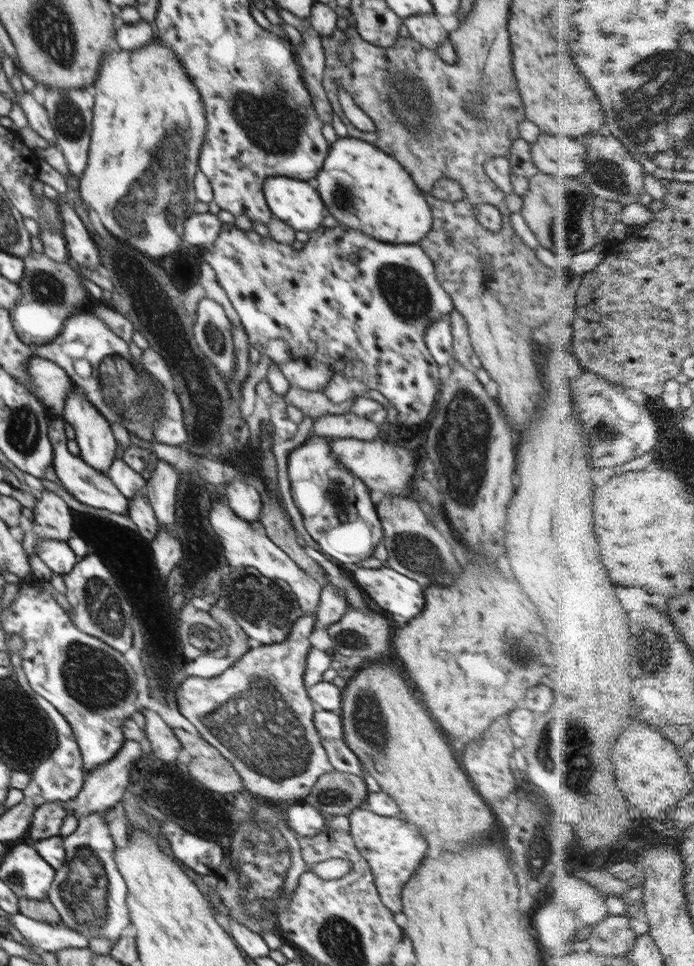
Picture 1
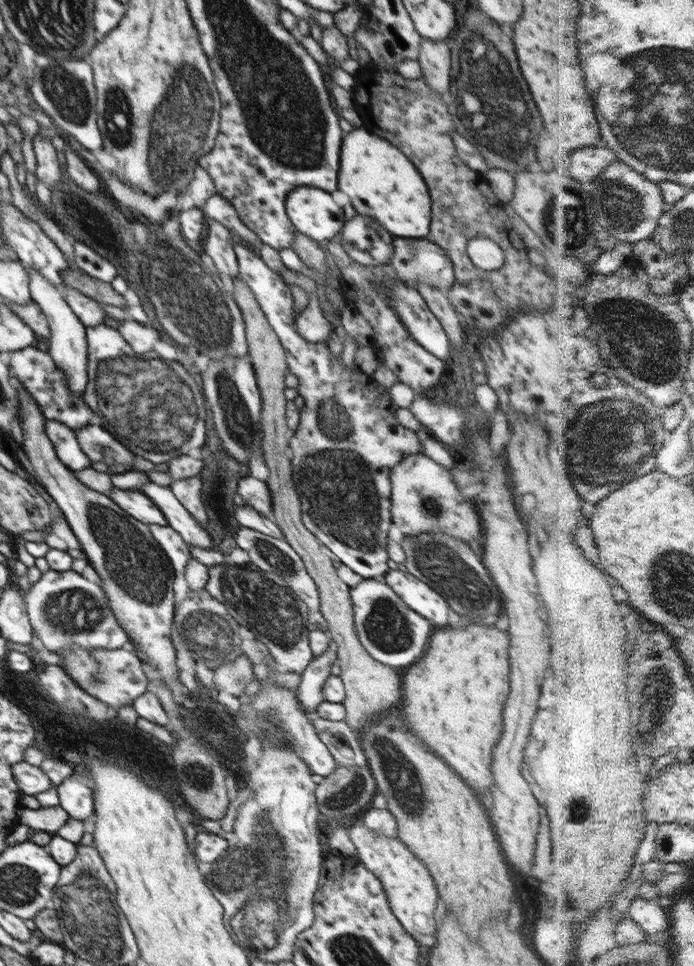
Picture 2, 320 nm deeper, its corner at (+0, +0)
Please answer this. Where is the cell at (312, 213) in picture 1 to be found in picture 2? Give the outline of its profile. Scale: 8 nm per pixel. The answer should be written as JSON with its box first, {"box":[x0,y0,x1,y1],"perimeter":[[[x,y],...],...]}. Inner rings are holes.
{"box":[286,187,345,242],"perimeter":[[[297,187],[286,197],[286,212],[298,233],[316,242],[334,238],[345,223],[342,208],[328,192]]]}

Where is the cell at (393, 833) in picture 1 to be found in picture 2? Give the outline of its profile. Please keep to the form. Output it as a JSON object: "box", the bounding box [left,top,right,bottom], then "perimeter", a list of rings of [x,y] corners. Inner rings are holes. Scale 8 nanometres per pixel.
{"box":[348,821,438,936],"perimeter":[[[358,821],[348,826],[349,837],[357,848],[356,857],[382,883],[390,908],[406,932],[414,936],[435,936],[434,910],[438,898],[437,888],[421,860],[397,837],[378,834]]]}

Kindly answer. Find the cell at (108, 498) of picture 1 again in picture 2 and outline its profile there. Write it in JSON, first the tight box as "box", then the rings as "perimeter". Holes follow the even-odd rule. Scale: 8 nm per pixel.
{"box":[106,487,167,526],"perimeter":[[[113,487],[106,492],[122,510],[125,510],[130,516],[147,525],[159,524],[166,526],[167,520],[161,508],[148,495],[134,490],[120,490]]]}

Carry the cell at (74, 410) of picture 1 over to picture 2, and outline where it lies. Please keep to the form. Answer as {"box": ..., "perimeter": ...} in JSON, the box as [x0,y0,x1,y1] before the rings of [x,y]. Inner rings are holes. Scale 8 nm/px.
{"box":[28,267,88,400],"perimeter":[[[28,267],[29,291],[31,300],[34,301],[44,313],[49,324],[50,337],[47,341],[46,350],[52,355],[54,362],[61,368],[67,376],[69,389],[79,399],[83,400],[83,392],[88,382],[88,373],[86,370],[87,357],[87,337],[86,327],[82,324],[79,316],[68,306],[63,299],[62,291],[59,286],[52,284],[45,276],[42,276],[34,267]]]}

